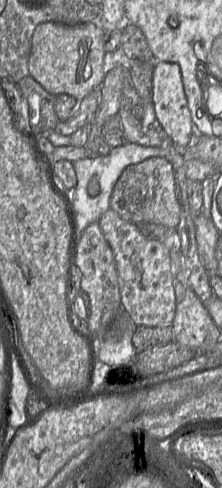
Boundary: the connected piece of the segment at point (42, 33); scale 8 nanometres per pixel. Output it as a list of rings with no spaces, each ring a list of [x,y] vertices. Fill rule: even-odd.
[[[97,21],[66,25],[56,22],[39,24],[31,38],[28,58],[29,75],[54,96],[67,94],[82,100],[104,80],[109,54],[104,49],[105,32]]]

